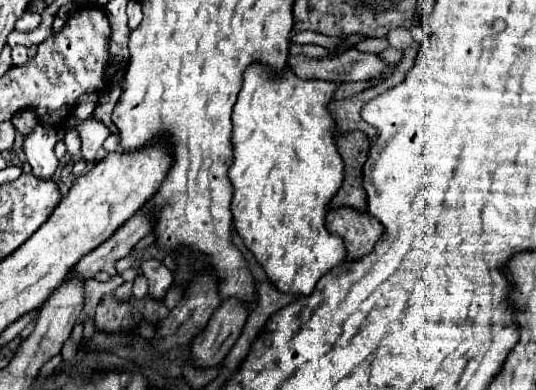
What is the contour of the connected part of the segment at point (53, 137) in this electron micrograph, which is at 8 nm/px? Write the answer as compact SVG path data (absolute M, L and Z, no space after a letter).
M37 125L31 135L25 137L25 155L29 165L33 167L33 175L41 181L49 181L59 167L59 159L53 153L55 143L63 139L63 131L45 129L45 125Z

